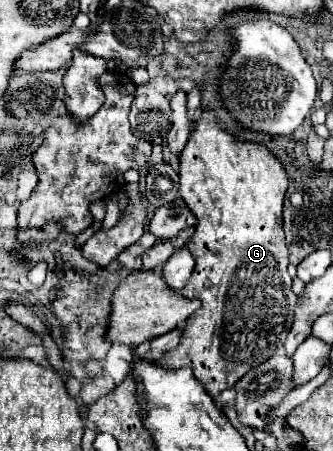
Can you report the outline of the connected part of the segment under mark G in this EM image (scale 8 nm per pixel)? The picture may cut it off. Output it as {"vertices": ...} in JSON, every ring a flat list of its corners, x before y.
{"vertices":[[204,110,198,116,196,128,180,154,178,174,180,196,186,204,190,204,190,210,194,210,198,218,196,232,186,244,196,260,196,268,182,294,188,298,200,298,202,306,186,320,180,346,158,360,158,364,164,368,192,368,206,392,212,398,218,398,218,394,224,388,234,386,242,374,274,356,274,352,282,348,292,326,298,298,290,288,292,278,286,272,288,246,282,230,282,204,288,190,288,176,282,162,264,144,246,142,232,136,218,124,210,110]]}

